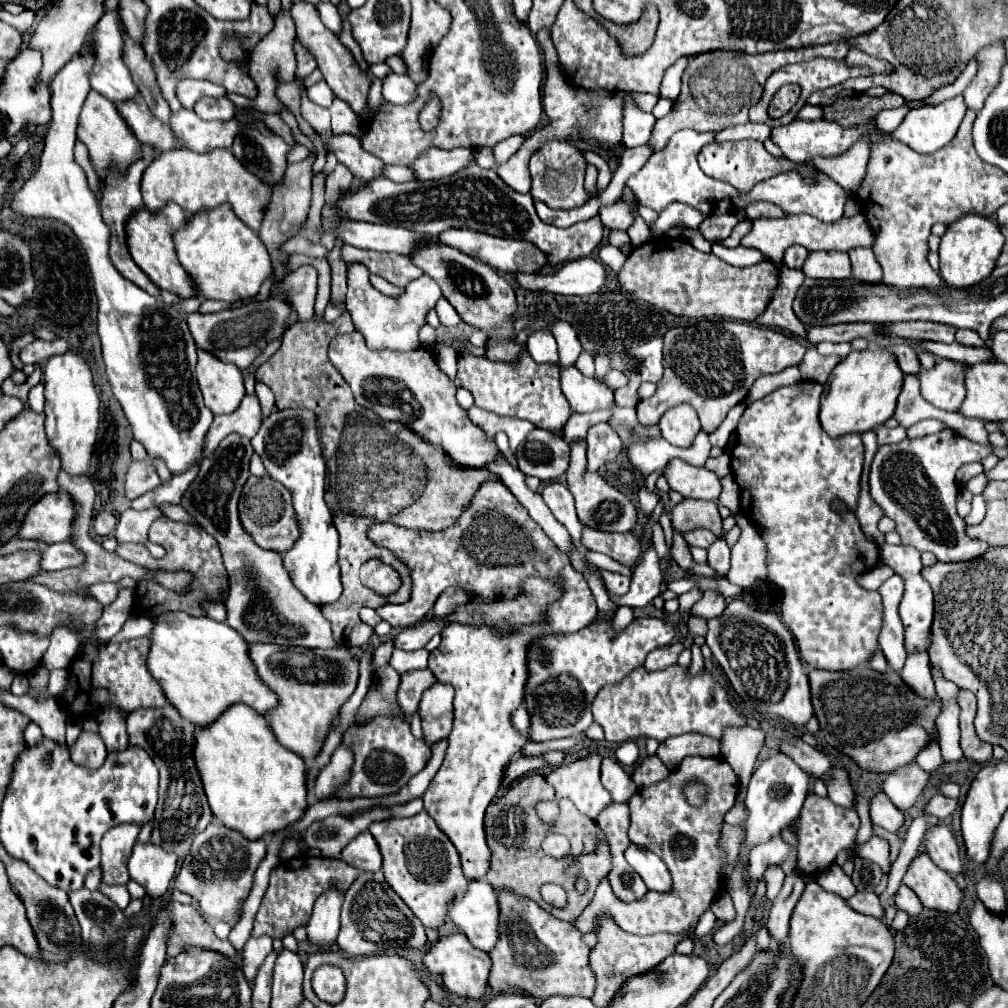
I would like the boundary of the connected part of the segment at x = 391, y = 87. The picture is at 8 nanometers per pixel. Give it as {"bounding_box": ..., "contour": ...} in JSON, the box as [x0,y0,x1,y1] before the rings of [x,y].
{"bounding_box":[384,74,416,104],"contour":[[[390,74],[384,78],[384,100],[390,104],[410,104],[416,100],[416,84],[410,76]]]}

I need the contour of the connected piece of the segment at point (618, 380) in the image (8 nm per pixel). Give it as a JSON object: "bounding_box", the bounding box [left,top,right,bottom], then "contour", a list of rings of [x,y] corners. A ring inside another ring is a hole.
{"bounding_box":[604,370,628,388],"contour":[[[612,370],[608,376],[606,376],[606,382],[604,382],[606,386],[614,386],[614,388],[620,388],[620,386],[624,386],[624,384],[628,384],[628,378],[624,376],[624,372],[620,372],[620,370]]]}

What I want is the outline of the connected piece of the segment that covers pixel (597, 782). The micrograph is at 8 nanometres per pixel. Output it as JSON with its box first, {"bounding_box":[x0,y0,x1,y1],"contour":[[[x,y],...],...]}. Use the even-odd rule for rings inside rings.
{"bounding_box":[546,754,613,818],"contour":[[[594,754],[584,760],[554,766],[546,780],[554,786],[556,798],[568,798],[582,814],[596,818],[613,803],[600,779],[601,761],[602,758]]]}

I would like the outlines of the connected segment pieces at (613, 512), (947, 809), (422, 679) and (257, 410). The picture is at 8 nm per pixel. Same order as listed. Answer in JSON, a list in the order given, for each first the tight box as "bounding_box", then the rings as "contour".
[{"bounding_box":[566,442,638,532],"contour":[[[575,442],[571,446],[570,466],[566,472],[568,490],[576,500],[576,514],[582,524],[604,530],[604,532],[628,532],[638,520],[636,506],[628,500],[624,492],[610,486],[598,472],[588,472],[586,468],[586,442]]]},{"bounding_box":[924,794,958,820],"contour":[[[936,794],[932,800],[928,800],[928,804],[926,804],[924,810],[930,812],[930,814],[934,814],[934,816],[938,816],[942,820],[942,818],[950,816],[956,810],[956,806],[958,806],[956,798],[946,798],[942,794]]]},{"bounding_box":[396,668,436,718],"contour":[[[430,668],[410,670],[410,672],[400,674],[400,686],[398,686],[396,702],[398,702],[398,706],[406,718],[418,710],[422,692],[428,690],[434,682],[436,682],[436,676],[432,674]]]},{"bounding_box":[204,394,262,456],"contour":[[[246,394],[240,408],[226,416],[216,416],[212,422],[212,428],[208,430],[208,448],[204,456],[210,456],[212,450],[216,450],[216,444],[232,432],[240,432],[242,436],[254,438],[262,422],[262,406],[256,394]]]}]

